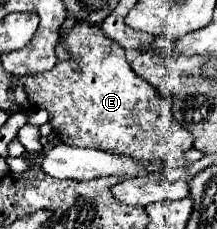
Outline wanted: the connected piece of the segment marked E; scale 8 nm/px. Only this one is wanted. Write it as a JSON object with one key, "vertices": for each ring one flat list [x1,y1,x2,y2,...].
{"vertices":[[72,17,62,23,60,37,62,41,66,41,70,57,66,61,58,61,46,73,34,73,34,77,18,77,18,81,22,81,30,107,48,111,50,125,62,139,62,143,70,147,94,147,110,153,124,153,134,159,146,159,150,161,150,169,154,171,160,165,188,165,184,153,192,147,192,135,172,119,170,103,132,71,124,49,116,45,116,41,110,41,110,37,102,33,100,25,86,25,86,21,74,21]]}

